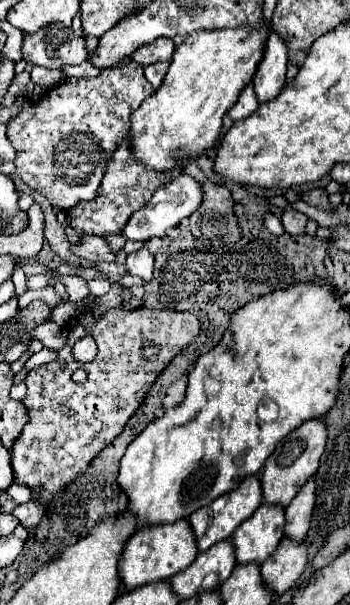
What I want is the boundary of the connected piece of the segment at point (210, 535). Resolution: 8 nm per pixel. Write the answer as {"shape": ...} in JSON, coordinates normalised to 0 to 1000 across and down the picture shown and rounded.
{"shape":[[[709,785],[703,792],[691,792],[686,805],[674,805],[669,812],[657,812],[651,818],[629,818],[623,825],[611,825],[611,831],[577,838],[577,845],[554,845],[554,851],[543,851],[543,868],[560,881],[560,894],[566,894],[566,907],[589,911],[600,907],[611,898],[657,891],[663,881],[674,878],[674,871],[703,861],[726,841],[737,841],[749,831],[749,805],[737,798],[737,785]]]}

